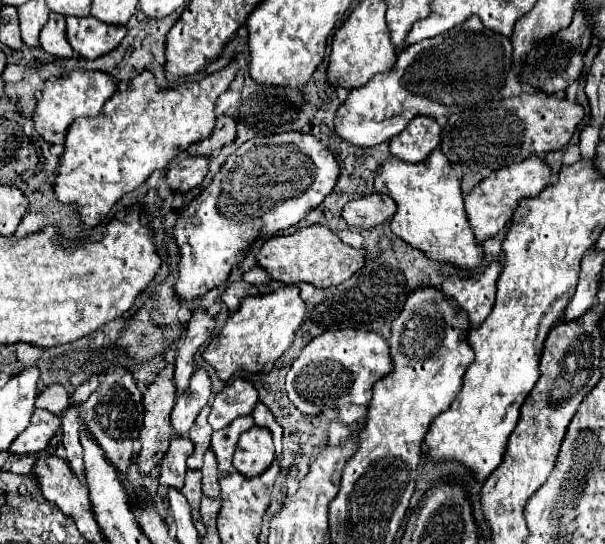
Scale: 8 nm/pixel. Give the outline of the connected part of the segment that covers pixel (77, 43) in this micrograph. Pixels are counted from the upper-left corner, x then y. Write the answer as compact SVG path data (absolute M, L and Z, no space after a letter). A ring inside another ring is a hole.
M93 17L67 19L67 39L73 51L85 59L97 59L117 49L125 33L127 33L125 27L101 25L101 21L95 21Z

